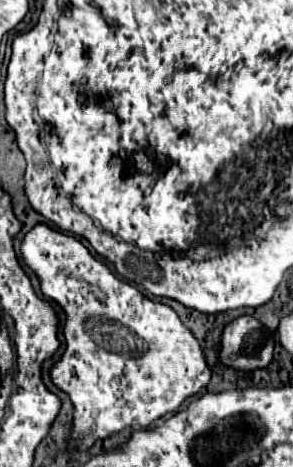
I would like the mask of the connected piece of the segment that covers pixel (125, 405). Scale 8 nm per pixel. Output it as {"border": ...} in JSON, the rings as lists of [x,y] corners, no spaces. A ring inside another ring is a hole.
{"border":[[[36,224],[24,236],[20,252],[26,266],[36,274],[44,298],[54,300],[66,314],[66,350],[50,368],[50,378],[56,388],[70,396],[74,406],[72,430],[66,436],[70,450],[88,450],[98,440],[106,440],[124,428],[148,428],[164,414],[176,412],[186,398],[210,384],[212,370],[206,362],[204,348],[182,324],[178,314],[170,306],[146,298],[128,282],[118,280],[80,240],[56,232],[46,224]]]}

